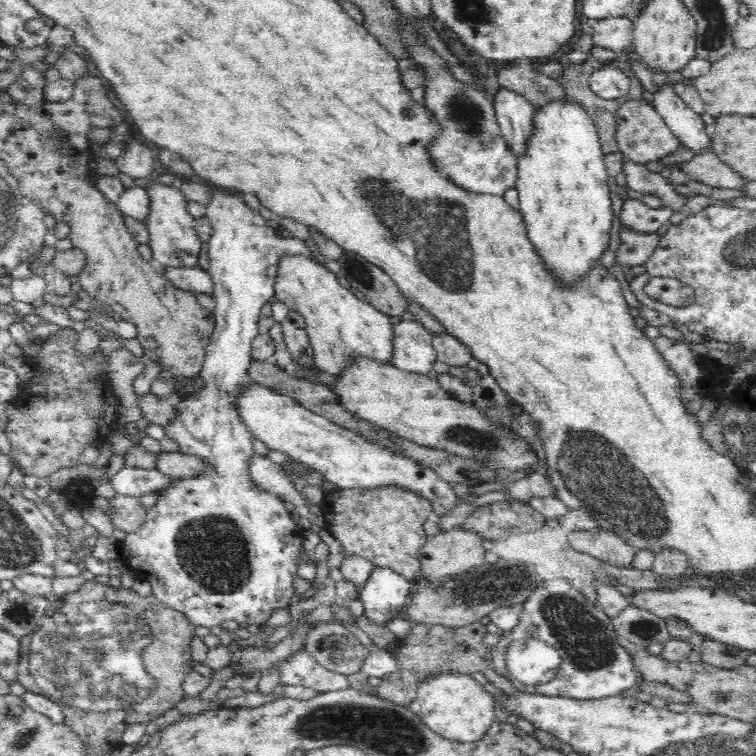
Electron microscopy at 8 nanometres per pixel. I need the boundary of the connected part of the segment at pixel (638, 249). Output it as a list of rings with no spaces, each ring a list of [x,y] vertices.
[[[625,226],[621,228],[621,245],[617,251],[617,262],[621,265],[644,265],[658,247],[657,234],[637,236]]]

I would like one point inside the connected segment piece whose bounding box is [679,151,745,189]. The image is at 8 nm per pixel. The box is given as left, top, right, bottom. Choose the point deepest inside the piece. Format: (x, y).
(707, 168)

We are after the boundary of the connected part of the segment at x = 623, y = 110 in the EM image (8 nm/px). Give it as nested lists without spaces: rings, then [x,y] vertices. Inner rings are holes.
[[[630,101],[618,109],[618,128],[616,138],[623,156],[630,158],[636,164],[646,164],[655,159],[662,159],[678,148],[678,139],[664,119],[646,101]]]

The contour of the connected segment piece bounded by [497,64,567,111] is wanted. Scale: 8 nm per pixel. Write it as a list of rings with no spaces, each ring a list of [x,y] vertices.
[[[528,64],[504,66],[497,70],[502,88],[522,96],[535,111],[541,111],[553,102],[566,101],[566,89],[559,79],[538,72]]]

